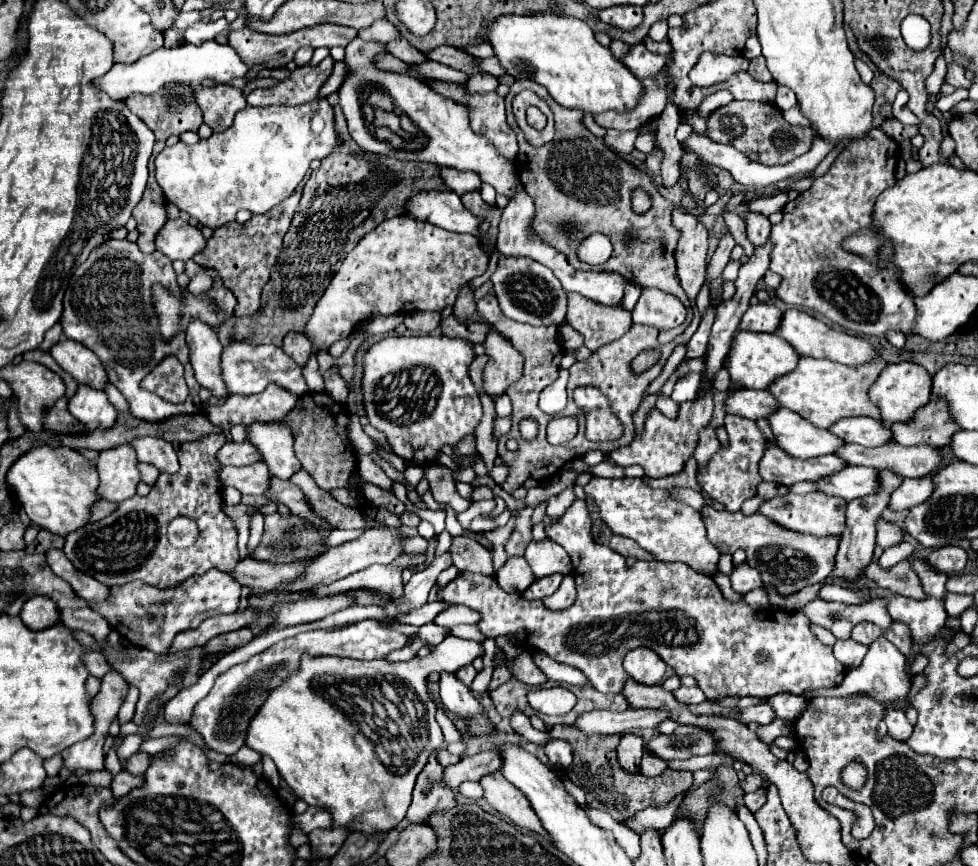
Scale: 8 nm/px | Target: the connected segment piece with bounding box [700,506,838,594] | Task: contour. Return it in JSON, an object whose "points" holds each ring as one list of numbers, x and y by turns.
{"points":[[704,506,700,518,704,520,708,540,720,550,720,554,734,554,742,548,748,554,748,566,762,572,762,582,776,586,780,594,792,594,806,584,822,582,834,568,834,556,838,552,836,536,816,538,780,528,762,514,744,516,742,512,726,512,712,506]]}

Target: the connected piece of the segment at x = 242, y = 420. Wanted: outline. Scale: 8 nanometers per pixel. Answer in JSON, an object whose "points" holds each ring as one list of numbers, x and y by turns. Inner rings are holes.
{"points":[[270,384,264,392,252,394,252,396,228,396,224,402,216,406,208,406,208,420,216,424,218,428,224,428,224,432,230,430,234,424,252,424,256,420,260,422,272,422,282,420,294,406,300,396,292,396,286,388,280,388,278,384]]}

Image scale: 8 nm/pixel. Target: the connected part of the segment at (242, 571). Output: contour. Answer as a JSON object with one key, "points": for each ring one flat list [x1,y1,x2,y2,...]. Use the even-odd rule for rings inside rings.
{"points":[[250,556,240,560,238,566,230,572,242,586,252,590,268,590,274,592,284,584,292,584,292,580,300,578,310,560,300,560,300,564,268,564,264,560,252,560]]}

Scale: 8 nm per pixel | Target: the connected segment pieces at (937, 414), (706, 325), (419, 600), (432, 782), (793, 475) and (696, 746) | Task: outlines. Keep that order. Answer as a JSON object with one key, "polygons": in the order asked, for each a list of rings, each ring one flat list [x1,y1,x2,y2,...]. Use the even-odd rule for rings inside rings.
{"polygons":[[[932,398,908,422,896,422,890,424,890,428,894,434,894,442,902,446,948,446,948,436,952,436,958,430,958,426,948,418,946,404,940,398]],[[710,308,704,316,702,316,702,322,696,330,696,334,690,338,688,342,688,352,686,352,686,358,700,358,704,352,706,352,706,344,708,344,708,334,710,334,710,326,714,322,714,316,716,312]],[[450,550,444,552,442,556,434,558,424,570,420,570,418,574,414,574,410,578,410,582,404,586,404,600,392,600,386,606,386,614,388,614,386,620,390,620,398,612,408,612,412,608,418,608,418,606,426,604,430,590,436,586,438,574,442,570,446,570,448,566,452,566,452,554,450,554]],[[432,754,428,764,424,766,424,770,418,774,418,780,414,786,412,804,406,814,410,822,424,824,428,814,456,806,454,792,444,788,440,784,440,778,442,778,442,766,438,764,436,754]],[[766,442,764,456,758,464,760,476,768,482,790,486,794,482,812,482,822,476,830,476,832,472,838,472,846,466,844,460,838,456,818,456,812,460,800,460,786,456,774,442]],[[680,724,672,736,658,736,648,742,648,748,664,758,690,758,696,754,712,754,716,752,716,744,712,744,712,736,708,732,700,732,700,728,688,728,688,724]]]}

